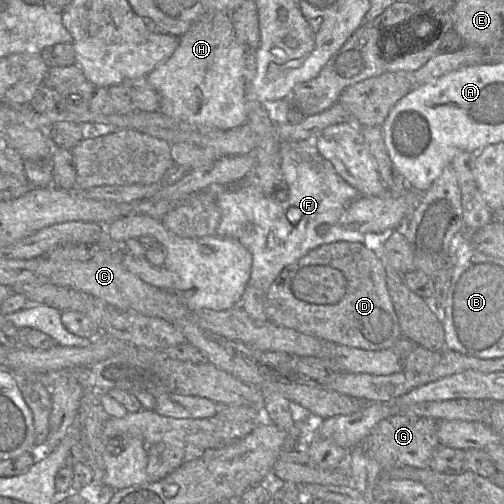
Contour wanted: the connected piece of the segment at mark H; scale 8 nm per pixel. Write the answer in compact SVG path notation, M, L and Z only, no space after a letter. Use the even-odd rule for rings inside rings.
M215 11L199 18L179 38L173 55L147 75L147 81L160 96L159 112L192 125L227 131L248 121L247 94L256 67L257 50L247 49L236 37L231 13Z

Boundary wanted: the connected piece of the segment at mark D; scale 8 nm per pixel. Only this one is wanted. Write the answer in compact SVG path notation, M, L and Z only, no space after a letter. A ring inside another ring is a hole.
M334 242L313 249L286 266L265 294L266 318L279 326L363 350L383 350L402 336L387 287L385 268L377 255L359 242Z

